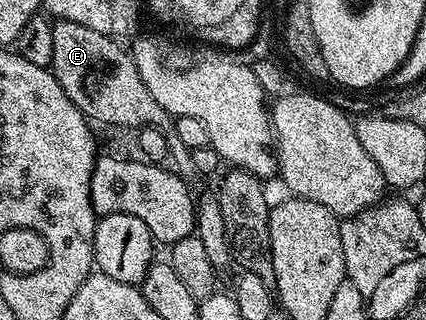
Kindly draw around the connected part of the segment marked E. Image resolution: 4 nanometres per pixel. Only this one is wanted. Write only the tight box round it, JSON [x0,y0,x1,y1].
[50,19,176,138]

